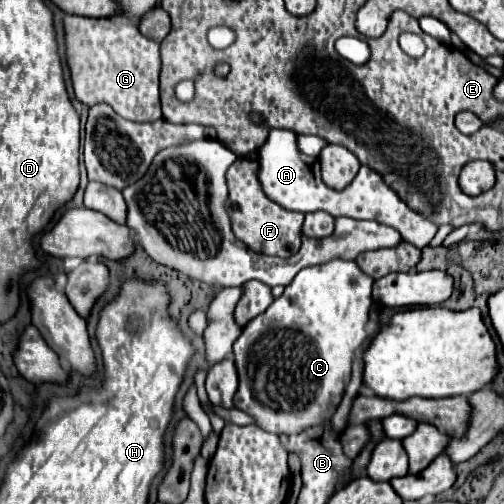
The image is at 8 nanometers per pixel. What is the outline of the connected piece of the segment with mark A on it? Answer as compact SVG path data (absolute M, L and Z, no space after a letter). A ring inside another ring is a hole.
M270 129L268 141L258 149L258 165L260 165L258 181L264 195L288 211L300 211L300 213L326 211L332 217L344 215L354 219L372 219L388 227L394 227L404 241L410 241L420 249L430 243L430 239L438 229L434 223L426 221L420 213L412 213L412 209L404 201L400 201L400 197L392 189L388 189L382 177L378 177L378 173L374 173L366 165L360 167L356 179L344 191L334 191L326 187L324 181L320 179L318 159L298 153L296 135L290 131Z

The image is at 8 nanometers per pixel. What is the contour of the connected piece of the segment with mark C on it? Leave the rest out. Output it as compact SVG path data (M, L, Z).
M334 259L302 269L284 289L282 297L252 319L234 343L234 361L240 377L234 407L246 411L260 429L274 435L294 435L326 421L342 401L346 389L344 379L352 373L352 359L368 337L366 323L372 305L372 283L374 279L366 277L354 261Z

